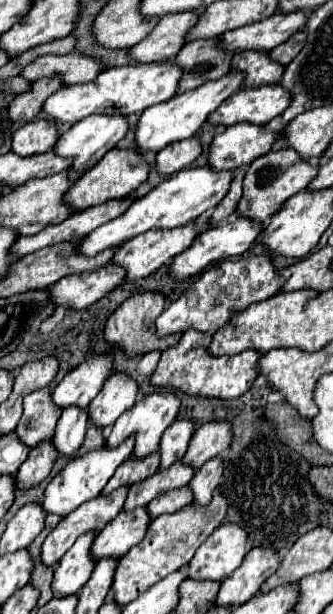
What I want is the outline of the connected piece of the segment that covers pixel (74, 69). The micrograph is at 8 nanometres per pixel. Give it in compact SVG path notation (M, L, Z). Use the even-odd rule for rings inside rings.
M66 54L66 56L40 56L32 64L28 64L20 76L28 82L36 82L40 78L58 78L62 84L84 84L92 82L102 70L98 60L80 56L80 54Z

